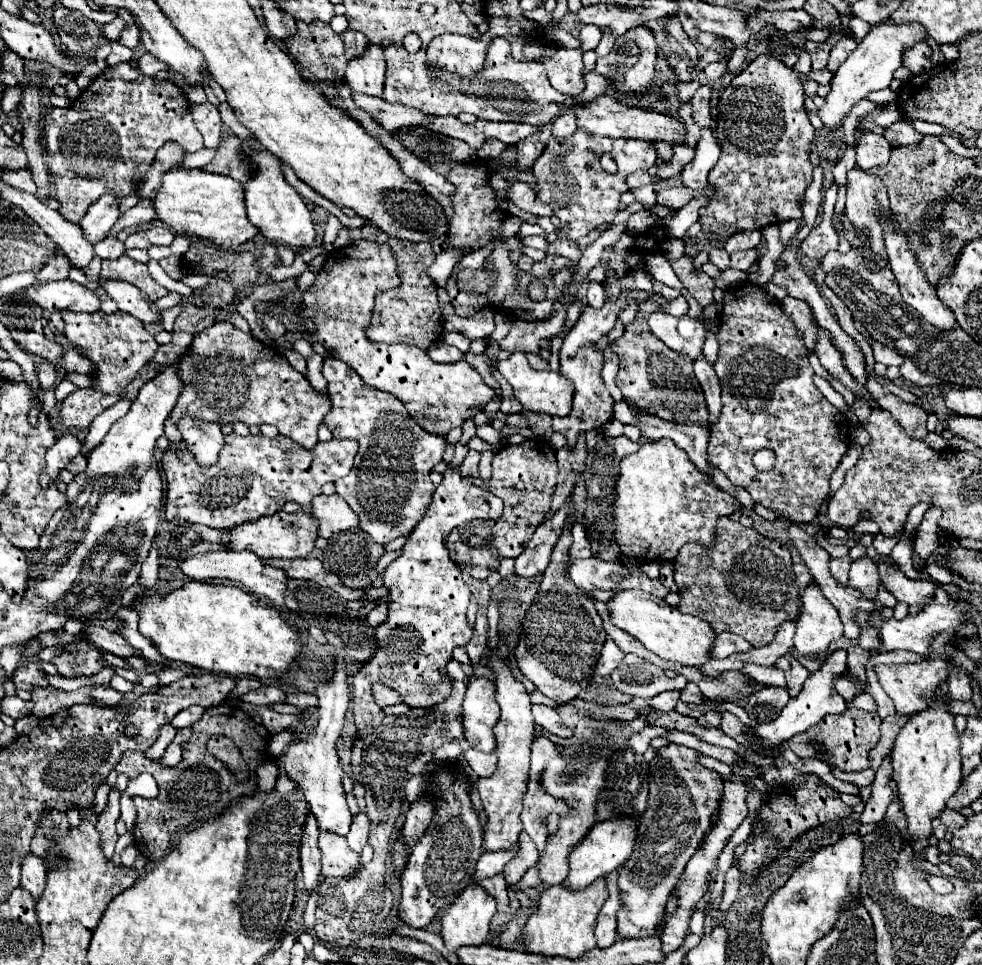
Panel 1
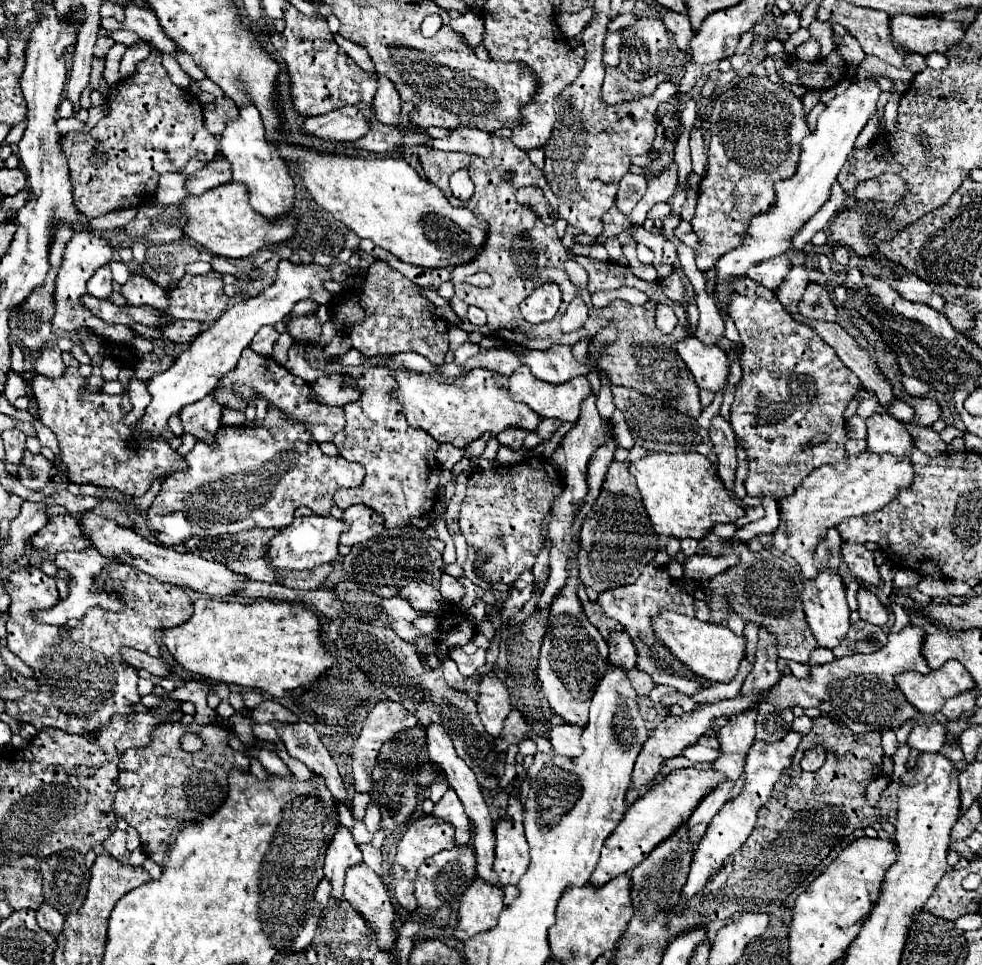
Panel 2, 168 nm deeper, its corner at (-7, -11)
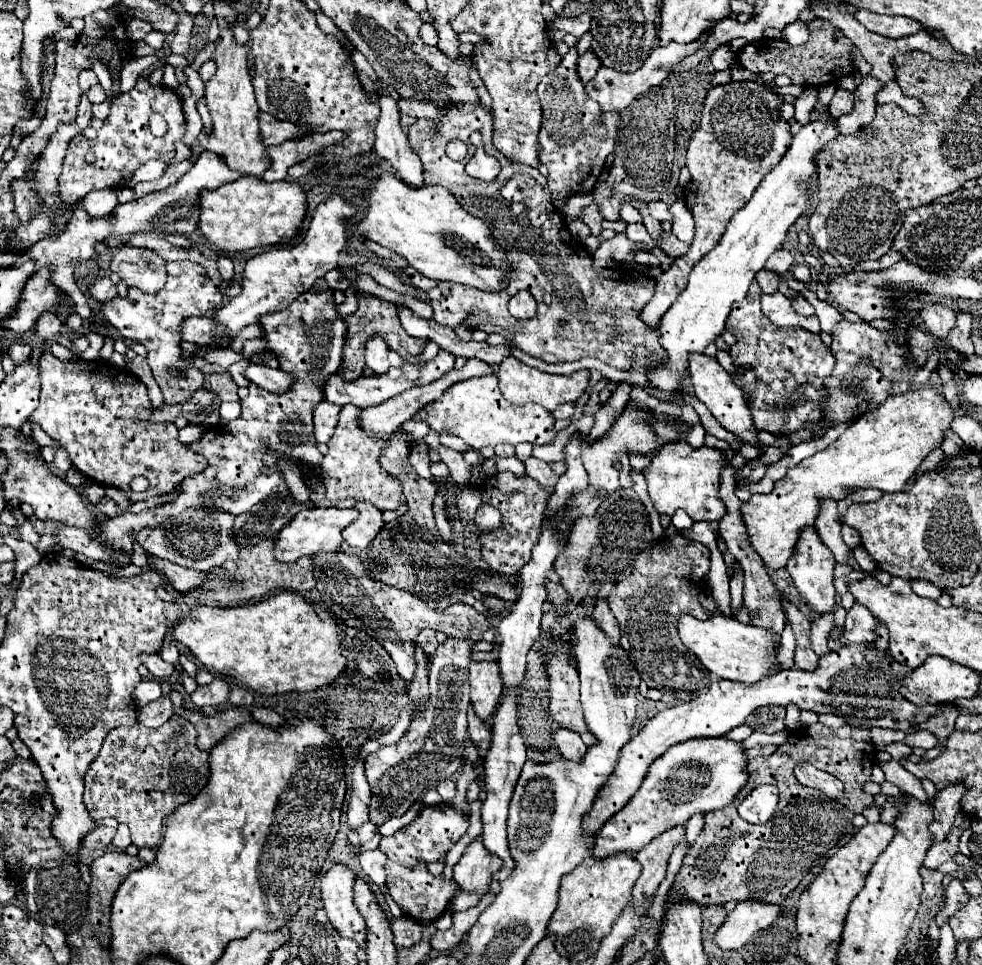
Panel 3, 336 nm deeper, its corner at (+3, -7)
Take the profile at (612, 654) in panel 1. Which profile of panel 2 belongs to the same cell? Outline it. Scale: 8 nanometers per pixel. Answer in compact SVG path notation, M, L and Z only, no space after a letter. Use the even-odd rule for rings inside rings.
M611 631L607 645L609 645L609 663L625 667L625 669L635 667L637 655L627 631Z

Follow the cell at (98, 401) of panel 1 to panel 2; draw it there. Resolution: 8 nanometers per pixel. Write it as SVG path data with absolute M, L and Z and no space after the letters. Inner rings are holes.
M65 367L60 377L48 378L35 375L33 393L37 399L41 423L49 427L61 447L61 461L67 467L67 475L73 483L95 483L101 487L113 487L121 493L141 497L149 491L151 483L167 477L175 471L187 471L187 461L181 457L167 439L137 439L139 449L129 449L133 431L129 425L123 427L123 417L133 409L127 395L107 395L103 391L81 393L86 379L79 369ZM125 431L125 439L123 437Z

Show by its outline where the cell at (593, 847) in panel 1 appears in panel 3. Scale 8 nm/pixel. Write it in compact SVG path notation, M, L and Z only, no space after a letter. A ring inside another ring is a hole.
M727 737L691 739L689 743L671 747L665 755L653 761L645 781L629 803L599 829L595 835L593 857L607 859L619 853L635 855L647 847L651 839L679 823L685 823L693 813L707 813L729 805L745 785L745 767L747 759L743 759L741 745Z

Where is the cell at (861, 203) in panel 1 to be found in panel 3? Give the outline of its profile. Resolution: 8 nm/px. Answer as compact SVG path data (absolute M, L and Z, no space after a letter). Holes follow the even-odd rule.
M925 303L921 309L921 319L931 335L947 337L949 329L955 325L955 311L943 303Z

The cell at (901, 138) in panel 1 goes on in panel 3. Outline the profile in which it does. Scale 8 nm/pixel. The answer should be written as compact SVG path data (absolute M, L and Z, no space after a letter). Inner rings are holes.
M795 21L783 29L783 39L789 45L801 45L809 35L809 27L803 21Z

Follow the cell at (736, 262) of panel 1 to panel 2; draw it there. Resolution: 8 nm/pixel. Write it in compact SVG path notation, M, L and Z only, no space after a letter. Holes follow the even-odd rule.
M779 255L775 259L769 259L769 261L763 261L755 267L749 269L749 279L757 281L759 285L767 287L767 289L777 289L779 283L787 277L789 269L793 267L791 259L787 255Z

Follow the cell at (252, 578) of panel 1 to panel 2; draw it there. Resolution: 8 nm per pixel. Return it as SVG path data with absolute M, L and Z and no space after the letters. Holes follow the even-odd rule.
M79 511L79 513L69 513L69 515L73 519L77 519L83 535L93 543L93 547L101 555L115 557L119 563L135 567L137 571L143 571L159 581L169 581L169 583L175 583L179 587L189 587L193 591L199 591L199 593L205 593L211 597L219 597L223 601L231 601L235 597L233 589L241 587L245 581L243 575L235 575L233 571L229 571L221 563L207 561L207 559L199 557L197 553L179 553L175 549L149 543L149 541L141 539L133 529L119 525L113 519L105 519L103 515L97 515L93 511Z

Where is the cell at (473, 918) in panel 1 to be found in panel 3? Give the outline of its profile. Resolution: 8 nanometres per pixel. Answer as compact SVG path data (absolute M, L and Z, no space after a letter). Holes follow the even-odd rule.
M477 837L463 853L459 863L453 867L455 883L465 893L485 895L491 885L493 873L501 869L501 859L493 853L487 853L481 837Z

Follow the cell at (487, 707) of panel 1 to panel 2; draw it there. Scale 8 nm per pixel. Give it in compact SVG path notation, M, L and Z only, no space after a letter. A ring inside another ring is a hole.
M485 675L481 679L481 697L477 703L477 713L487 733L499 735L509 711L511 711L511 699L507 685L495 675Z

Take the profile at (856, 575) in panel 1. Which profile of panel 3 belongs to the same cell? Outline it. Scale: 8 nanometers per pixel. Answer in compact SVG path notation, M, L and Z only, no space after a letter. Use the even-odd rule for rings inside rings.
M855 603L847 613L845 639L849 643L873 643L875 641L875 631L873 631L875 623L877 623L875 615L867 607Z

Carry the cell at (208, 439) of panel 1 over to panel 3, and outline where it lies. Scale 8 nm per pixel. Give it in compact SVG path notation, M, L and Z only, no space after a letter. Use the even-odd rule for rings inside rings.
M173 261L169 263L169 279L161 291L157 291L155 295L149 295L131 287L125 299L115 297L107 303L101 303L101 313L117 331L121 331L123 337L133 339L147 347L149 351L147 361L155 381L163 391L165 405L177 405L177 403L189 401L199 389L205 387L205 379L201 371L193 367L189 367L191 371L189 375L185 375L185 379L177 379L177 363L181 363L179 323L181 319L191 315L209 315L221 303L223 303L221 291L213 285L213 281L209 279L207 271L201 265L191 261Z

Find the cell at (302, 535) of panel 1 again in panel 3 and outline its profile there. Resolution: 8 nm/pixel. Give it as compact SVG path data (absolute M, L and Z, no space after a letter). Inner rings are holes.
M313 507L313 509L303 509L299 511L281 531L275 543L275 557L279 561L297 561L301 557L309 557L321 551L337 551L339 545L343 543L341 531L347 527L351 521L357 519L355 509L335 509L335 507Z

